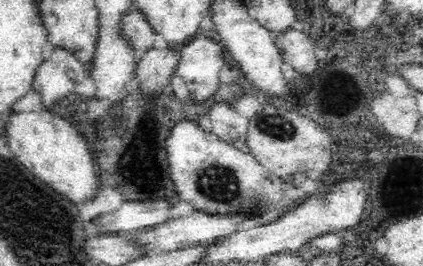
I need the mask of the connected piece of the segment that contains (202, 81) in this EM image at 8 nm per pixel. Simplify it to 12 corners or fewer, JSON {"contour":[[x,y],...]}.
{"contour":[[218,38],[181,43],[176,71],[191,98],[221,86]]}

